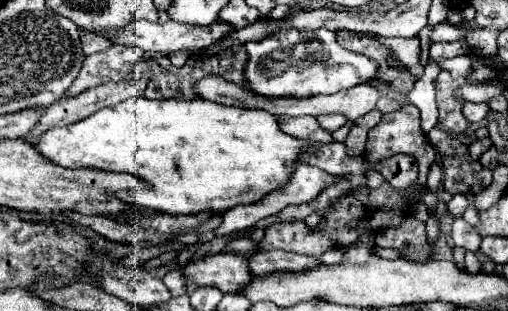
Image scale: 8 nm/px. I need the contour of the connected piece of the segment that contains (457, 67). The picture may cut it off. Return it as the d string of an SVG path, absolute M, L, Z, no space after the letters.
M457 56L457 58L445 60L445 62L441 62L441 68L449 70L453 78L465 76L465 74L469 74L469 58L467 56Z

